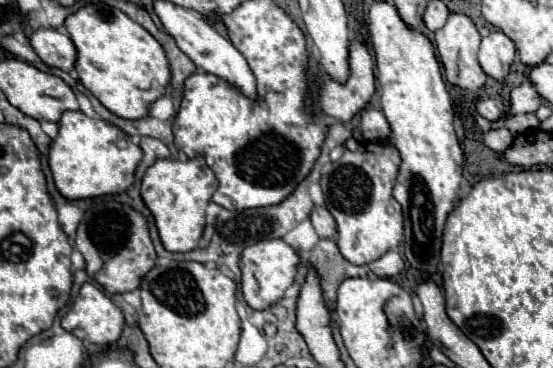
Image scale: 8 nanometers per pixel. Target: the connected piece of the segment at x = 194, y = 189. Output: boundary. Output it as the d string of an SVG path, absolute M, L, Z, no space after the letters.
M195 155L187 161L157 159L143 177L141 197L155 217L161 241L167 251L185 253L193 251L199 245L199 239L205 229L205 207L217 191L217 177L207 167L203 155Z

